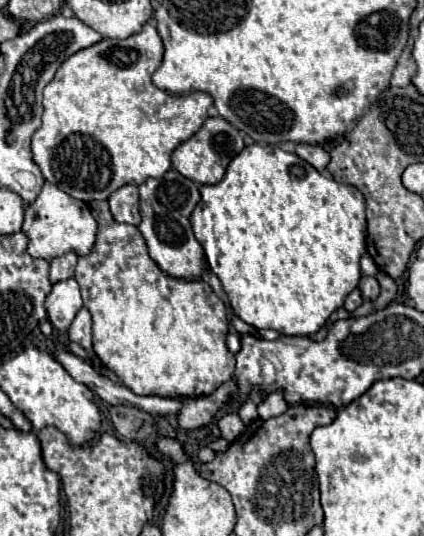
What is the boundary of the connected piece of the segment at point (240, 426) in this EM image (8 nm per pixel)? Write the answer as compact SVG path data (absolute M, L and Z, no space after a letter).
M226 413L226 415L222 415L218 419L218 429L220 429L222 439L226 439L226 441L232 443L244 431L244 423L238 417L238 413Z

